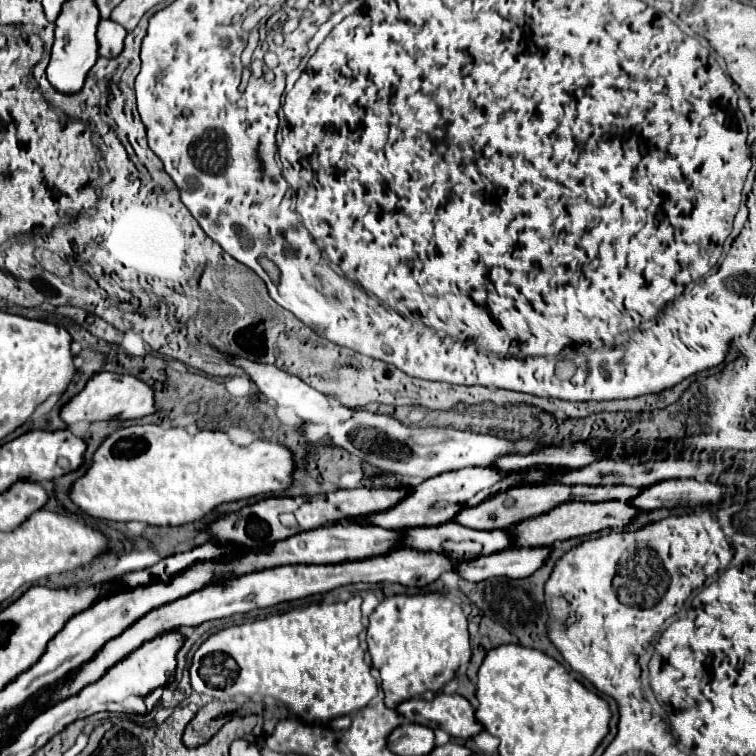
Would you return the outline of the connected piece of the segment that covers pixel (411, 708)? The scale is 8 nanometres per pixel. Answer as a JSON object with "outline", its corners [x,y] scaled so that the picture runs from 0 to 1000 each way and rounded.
{"outline":[[[578,918],[573,926],[544,923],[525,934],[525,942],[533,944],[541,955],[586,963],[602,976],[623,976],[639,966],[639,960],[626,947],[626,934],[618,923],[607,918]]]}

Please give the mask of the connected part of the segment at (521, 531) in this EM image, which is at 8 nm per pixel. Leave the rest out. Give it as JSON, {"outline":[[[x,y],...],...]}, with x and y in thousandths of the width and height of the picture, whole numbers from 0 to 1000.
{"outline":[[[795,664],[795,667],[742,667],[742,672],[731,672],[731,677],[721,677],[721,683],[710,683],[710,688],[694,688],[694,693],[679,693],[671,698],[684,706],[684,720],[679,725],[716,725],[729,722],[734,714],[750,714],[761,709],[774,709],[782,704],[792,704],[798,698],[824,698],[843,680],[843,672],[827,664]]]}

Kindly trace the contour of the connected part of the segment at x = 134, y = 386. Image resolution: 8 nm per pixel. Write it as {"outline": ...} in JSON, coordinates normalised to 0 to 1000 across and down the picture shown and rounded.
{"outline":[[[128,492],[118,500],[112,513],[99,521],[78,545],[81,556],[86,563],[94,563],[99,558],[128,558],[128,556],[147,556],[147,553],[160,553],[160,556],[176,556],[176,553],[189,553],[205,545],[202,537],[202,519],[200,513],[181,503],[179,497],[171,495],[149,495],[149,492]]]}

